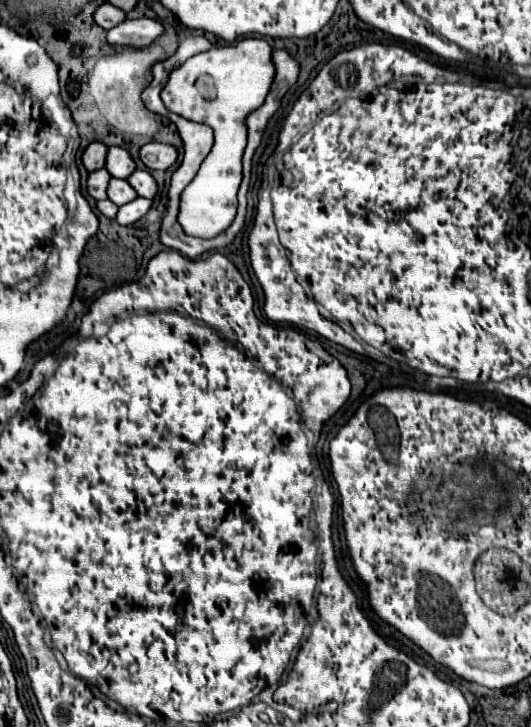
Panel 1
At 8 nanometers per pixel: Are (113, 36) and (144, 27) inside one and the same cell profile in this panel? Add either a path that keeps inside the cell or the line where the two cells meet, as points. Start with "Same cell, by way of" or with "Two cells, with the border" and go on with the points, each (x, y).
Same cell, by way of (128, 28)

